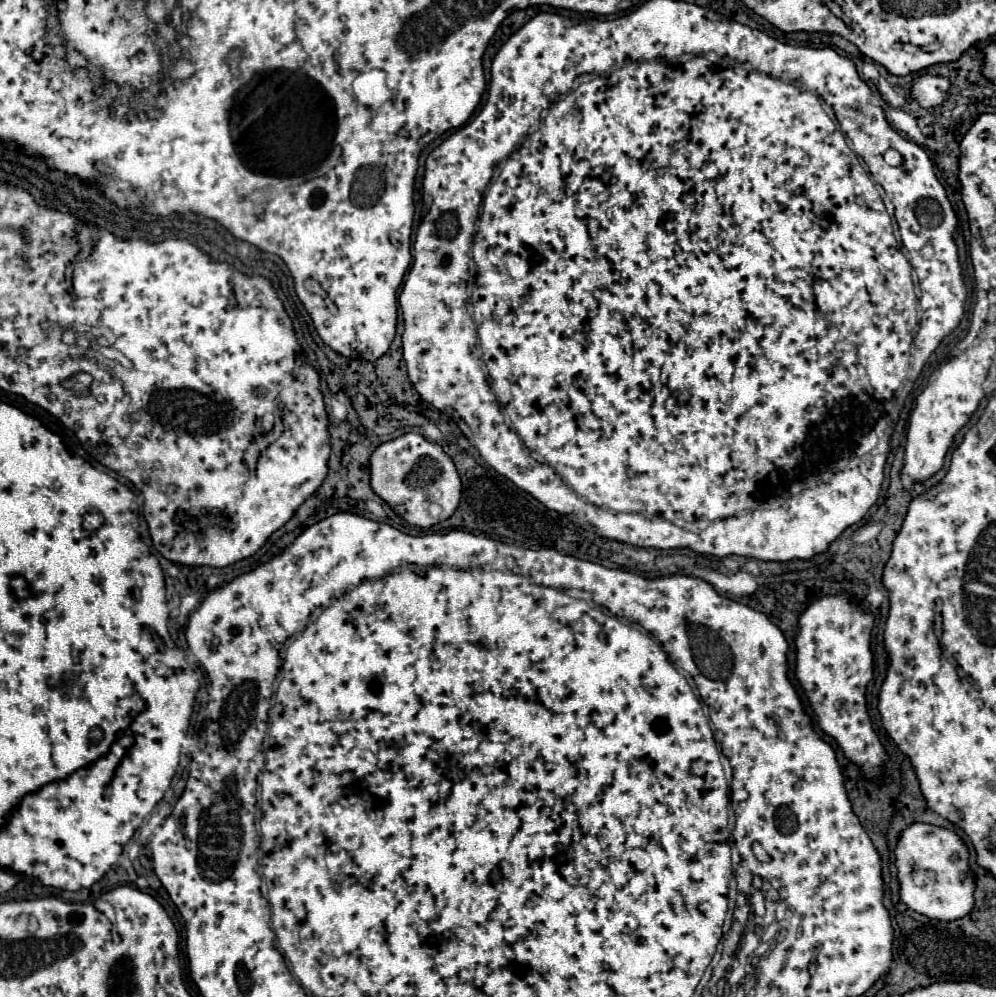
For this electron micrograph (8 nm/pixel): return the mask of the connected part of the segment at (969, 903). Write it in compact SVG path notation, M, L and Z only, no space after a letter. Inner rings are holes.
M913 823L903 831L895 857L901 901L909 909L939 921L955 921L971 913L975 905L975 881L965 881L969 875L969 849L955 831L929 823Z

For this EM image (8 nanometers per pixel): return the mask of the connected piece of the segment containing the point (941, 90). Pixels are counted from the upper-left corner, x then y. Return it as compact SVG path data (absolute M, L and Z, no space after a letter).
M919 75L909 89L911 101L915 101L923 109L939 107L947 99L947 91L951 87L951 81L941 75Z

